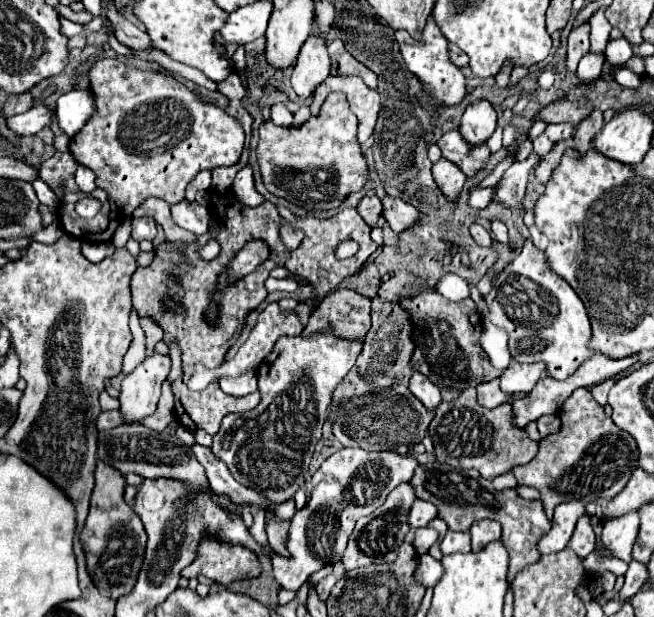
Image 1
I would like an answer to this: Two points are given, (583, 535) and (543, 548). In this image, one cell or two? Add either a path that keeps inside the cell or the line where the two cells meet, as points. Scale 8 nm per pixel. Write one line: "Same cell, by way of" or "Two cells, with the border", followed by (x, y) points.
Two cells, with the border (568, 547), (569, 541), (572, 539), (572, 534), (574, 533), (577, 521), (580, 519), (580, 516), (583, 516), (585, 513)

